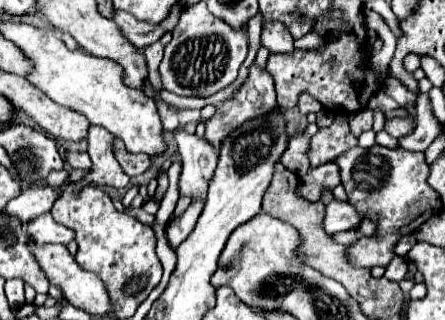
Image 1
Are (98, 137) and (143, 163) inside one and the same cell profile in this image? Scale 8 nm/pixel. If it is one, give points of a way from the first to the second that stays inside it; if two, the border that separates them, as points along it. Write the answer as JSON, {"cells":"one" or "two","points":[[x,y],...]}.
{"cells":"two","points":[[116,137],[113,140],[115,158],[122,166],[125,174],[128,174],[130,177]]}

